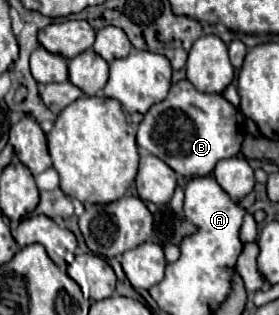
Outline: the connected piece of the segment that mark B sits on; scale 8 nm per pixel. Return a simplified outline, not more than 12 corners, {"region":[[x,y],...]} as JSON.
{"region":[[172,84],[136,140],[176,174],[238,156],[246,118],[222,94]]}

